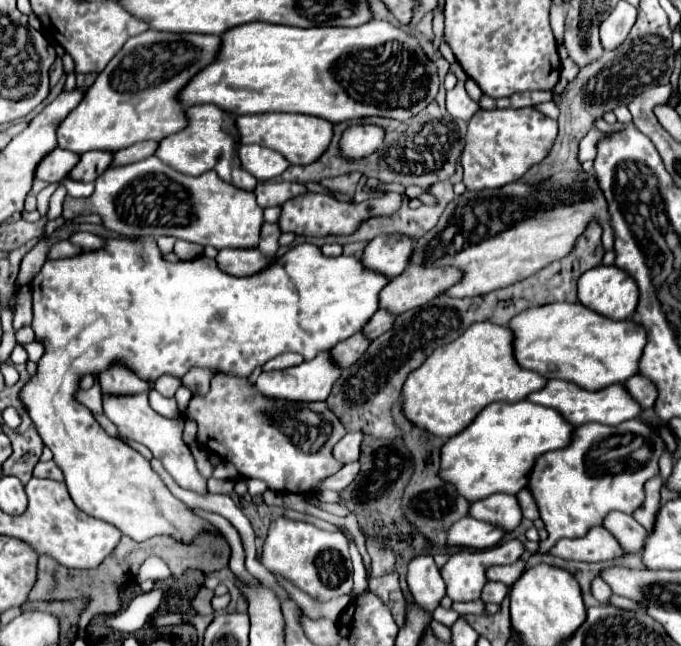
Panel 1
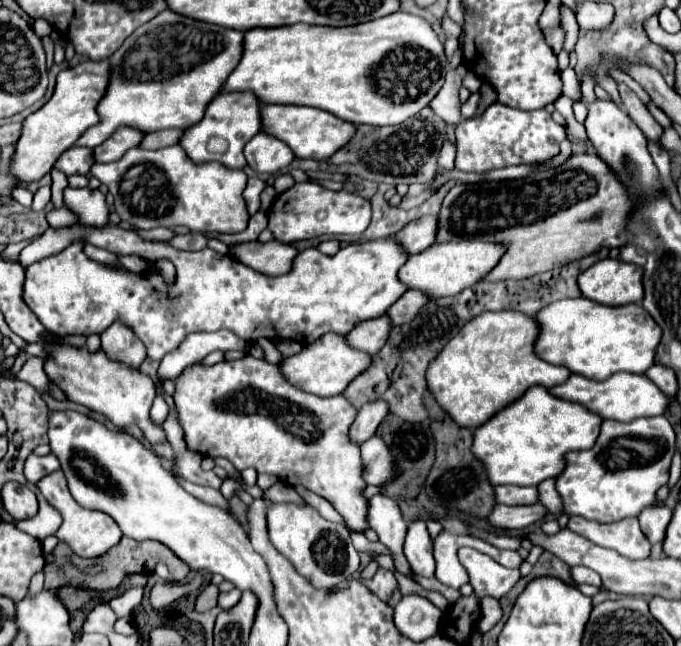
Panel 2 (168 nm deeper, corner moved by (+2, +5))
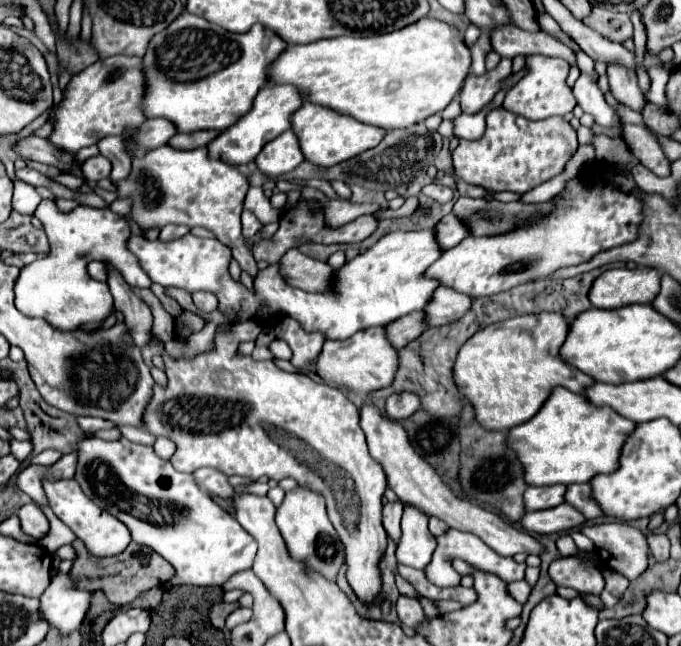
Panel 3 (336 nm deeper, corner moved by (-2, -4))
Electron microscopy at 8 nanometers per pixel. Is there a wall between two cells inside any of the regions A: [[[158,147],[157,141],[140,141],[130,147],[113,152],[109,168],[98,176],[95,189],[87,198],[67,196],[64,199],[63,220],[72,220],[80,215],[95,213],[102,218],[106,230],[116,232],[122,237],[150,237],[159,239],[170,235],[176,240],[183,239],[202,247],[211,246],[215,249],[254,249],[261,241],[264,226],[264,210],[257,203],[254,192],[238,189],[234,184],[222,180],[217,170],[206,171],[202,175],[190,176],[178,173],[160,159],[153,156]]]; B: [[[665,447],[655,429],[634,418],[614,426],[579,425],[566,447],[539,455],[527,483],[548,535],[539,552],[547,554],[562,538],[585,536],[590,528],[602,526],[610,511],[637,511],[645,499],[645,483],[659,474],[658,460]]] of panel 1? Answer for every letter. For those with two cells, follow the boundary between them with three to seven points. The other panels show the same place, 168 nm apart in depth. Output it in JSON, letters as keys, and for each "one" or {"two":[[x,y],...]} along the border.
{"A":{"two":[[152,156],[147,156],[120,167],[111,166],[109,168]]},"B":"one"}

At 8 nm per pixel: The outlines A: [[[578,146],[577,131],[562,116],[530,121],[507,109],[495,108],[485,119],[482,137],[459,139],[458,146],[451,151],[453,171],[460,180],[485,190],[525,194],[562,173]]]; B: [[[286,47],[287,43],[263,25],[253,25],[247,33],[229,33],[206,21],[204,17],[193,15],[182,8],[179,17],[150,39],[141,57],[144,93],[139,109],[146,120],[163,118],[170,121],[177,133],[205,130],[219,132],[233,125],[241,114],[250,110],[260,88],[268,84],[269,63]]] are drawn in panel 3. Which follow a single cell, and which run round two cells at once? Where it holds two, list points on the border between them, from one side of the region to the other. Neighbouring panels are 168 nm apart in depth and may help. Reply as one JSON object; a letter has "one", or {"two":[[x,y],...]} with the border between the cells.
{"A":"one","B":"one"}

